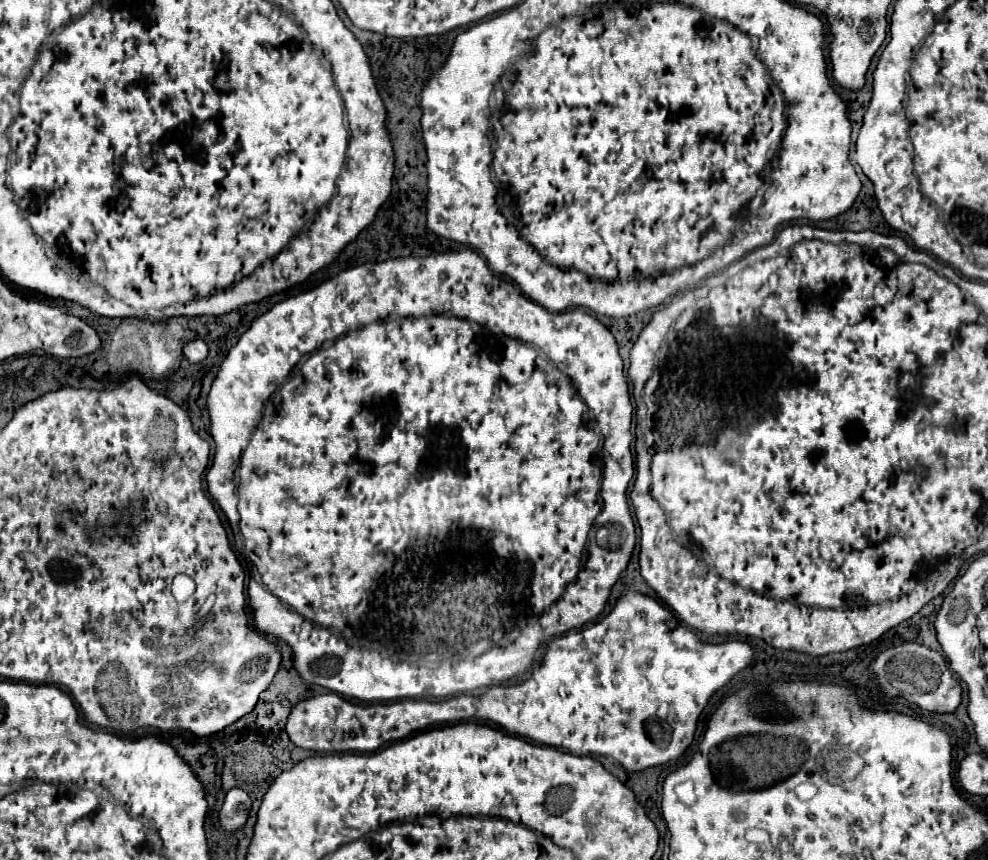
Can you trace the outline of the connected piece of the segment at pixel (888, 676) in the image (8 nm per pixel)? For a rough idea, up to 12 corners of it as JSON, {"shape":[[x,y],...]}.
{"shape":[[921,643],[871,665],[889,697],[953,713],[961,685],[943,653]]}

